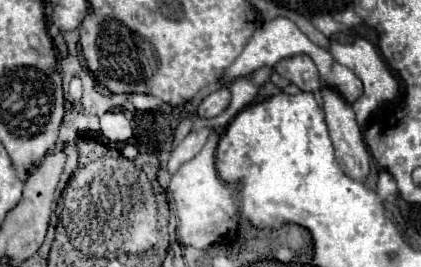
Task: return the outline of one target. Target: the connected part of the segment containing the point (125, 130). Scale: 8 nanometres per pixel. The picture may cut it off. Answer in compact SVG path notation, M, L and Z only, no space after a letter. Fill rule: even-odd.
M106 112L100 118L100 130L108 140L118 144L124 144L132 136L130 120L122 112Z

